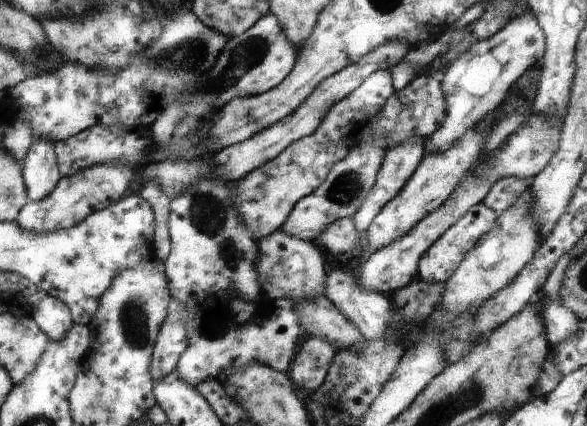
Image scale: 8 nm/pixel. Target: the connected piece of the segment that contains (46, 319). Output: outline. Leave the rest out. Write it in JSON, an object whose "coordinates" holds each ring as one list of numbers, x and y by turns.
{"coordinates":[[45,296,37,304,39,306,37,306,34,316,35,320,39,322,39,326,43,326,43,330,47,330,47,334,51,334,53,342,63,340,67,336,67,332,73,328,71,308,55,296]]}

